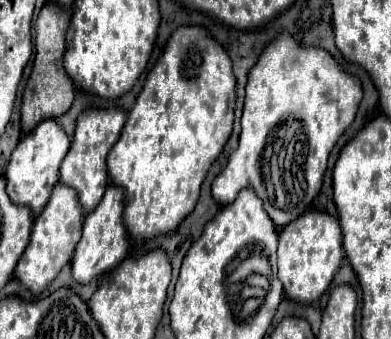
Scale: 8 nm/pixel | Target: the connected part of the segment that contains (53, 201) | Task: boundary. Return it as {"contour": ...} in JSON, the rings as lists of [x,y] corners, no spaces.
{"contour":[[[59,182],[57,188],[53,188],[53,194],[45,210],[39,214],[39,218],[35,218],[31,242],[25,248],[15,268],[15,276],[19,278],[19,282],[33,294],[41,294],[45,286],[59,274],[59,270],[73,258],[75,246],[81,238],[81,228],[83,228],[83,208],[81,202],[77,200],[77,192]]]}

